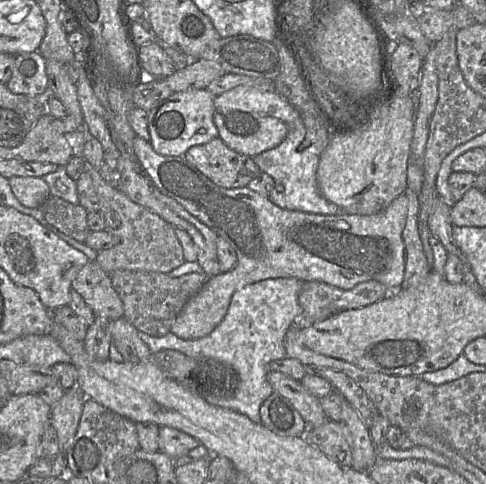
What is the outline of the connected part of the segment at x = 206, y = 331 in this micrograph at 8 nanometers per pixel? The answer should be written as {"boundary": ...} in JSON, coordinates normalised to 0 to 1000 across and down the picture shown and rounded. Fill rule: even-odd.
{"boundary":[[[284,281],[274,314],[296,357],[317,384],[372,421],[389,440],[461,492],[488,527],[484,552],[428,572],[418,593],[397,610],[360,657],[352,686],[381,702],[430,692],[459,661],[484,603],[504,591],[558,574],[609,574],[621,583],[656,581],[700,597],[722,597],[739,585],[778,581],[802,601],[817,601],[831,576],[833,506],[827,490],[837,452],[840,411],[823,403],[786,438],[765,444],[665,444],[580,432],[551,407],[510,386],[467,390],[449,384],[391,339],[379,322],[323,318],[307,291]]]}

